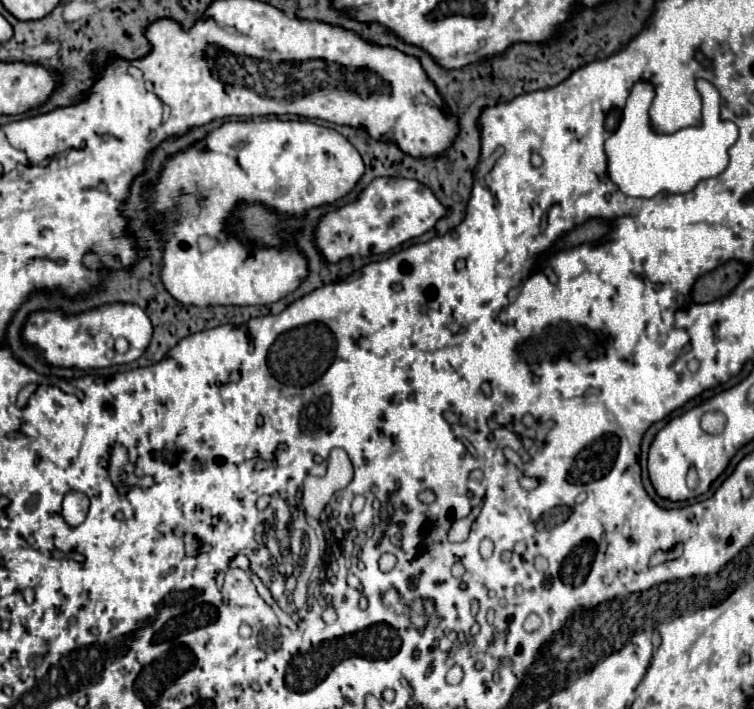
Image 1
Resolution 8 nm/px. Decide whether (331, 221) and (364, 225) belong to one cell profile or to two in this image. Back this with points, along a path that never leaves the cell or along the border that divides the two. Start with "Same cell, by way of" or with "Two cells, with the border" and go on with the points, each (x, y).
Same cell, by way of (347, 226)

